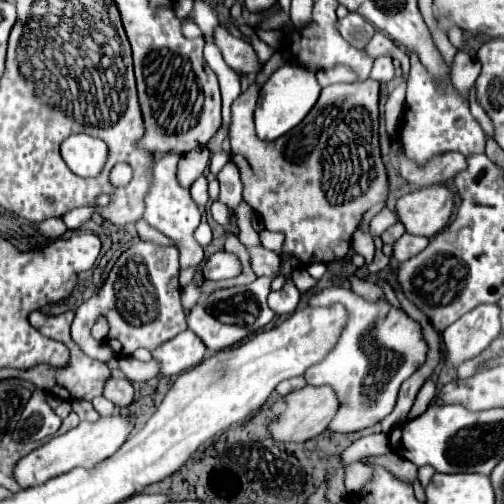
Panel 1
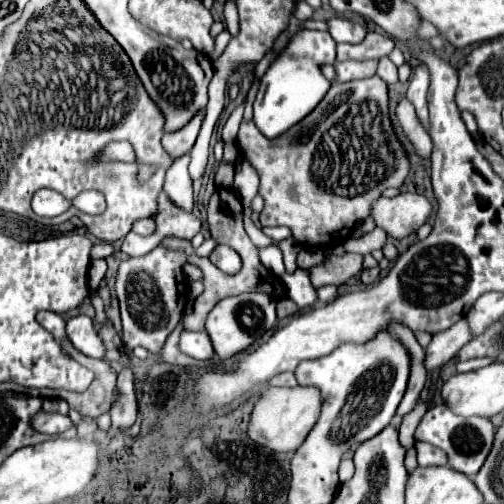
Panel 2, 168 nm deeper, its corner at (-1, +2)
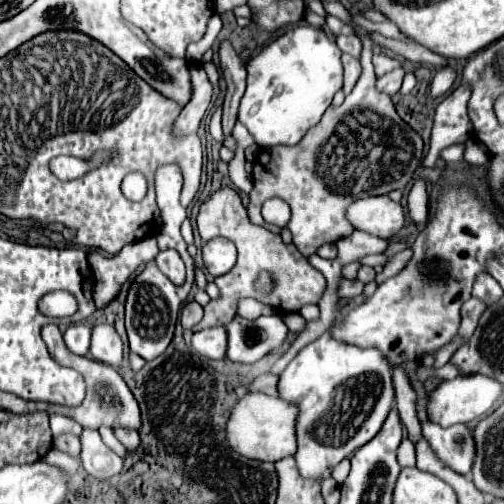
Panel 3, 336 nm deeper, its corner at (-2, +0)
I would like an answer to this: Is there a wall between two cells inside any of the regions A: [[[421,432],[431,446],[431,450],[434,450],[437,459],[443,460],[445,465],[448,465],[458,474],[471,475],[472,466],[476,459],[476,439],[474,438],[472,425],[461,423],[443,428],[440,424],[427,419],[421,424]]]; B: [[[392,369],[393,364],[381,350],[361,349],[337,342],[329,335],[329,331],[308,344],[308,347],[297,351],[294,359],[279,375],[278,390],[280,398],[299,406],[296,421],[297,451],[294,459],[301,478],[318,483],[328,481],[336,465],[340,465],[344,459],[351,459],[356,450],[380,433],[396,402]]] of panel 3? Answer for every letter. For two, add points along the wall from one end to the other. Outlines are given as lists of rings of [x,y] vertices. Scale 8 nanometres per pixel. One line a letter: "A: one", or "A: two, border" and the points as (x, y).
A: one
B: one

